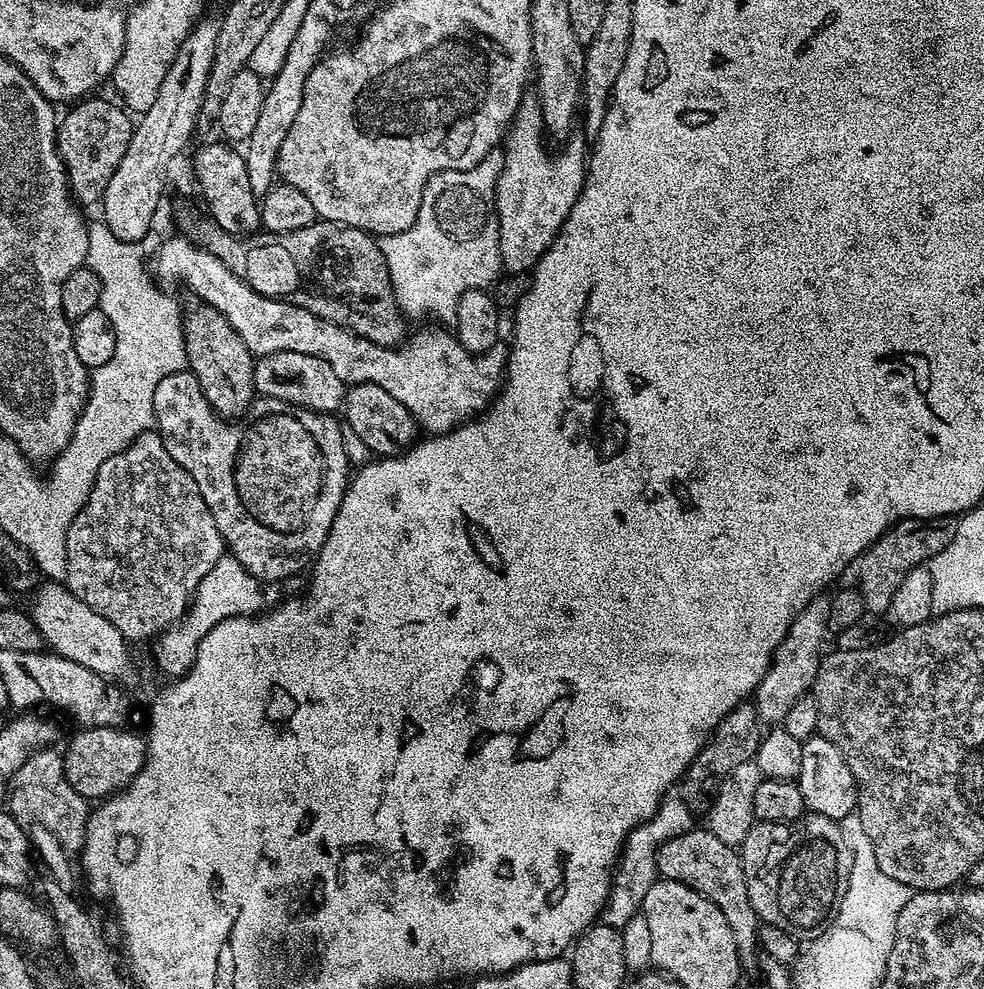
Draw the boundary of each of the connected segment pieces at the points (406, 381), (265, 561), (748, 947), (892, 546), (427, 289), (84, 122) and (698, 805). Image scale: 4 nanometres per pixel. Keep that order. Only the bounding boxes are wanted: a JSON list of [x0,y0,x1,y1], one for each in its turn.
[[155,234,510,434],[154,372,350,584],[656,826,762,969],[854,516,956,616],[378,151,501,325],[56,98,134,205],[682,702,762,814]]

